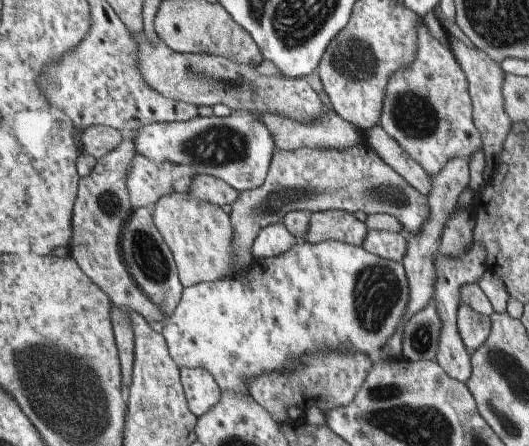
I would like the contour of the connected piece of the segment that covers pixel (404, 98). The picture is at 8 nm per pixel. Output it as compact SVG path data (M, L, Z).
M424 24L416 25L414 61L388 77L379 126L406 151L428 175L433 176L454 158L468 159L482 148L474 127L468 83L448 47L441 45Z

